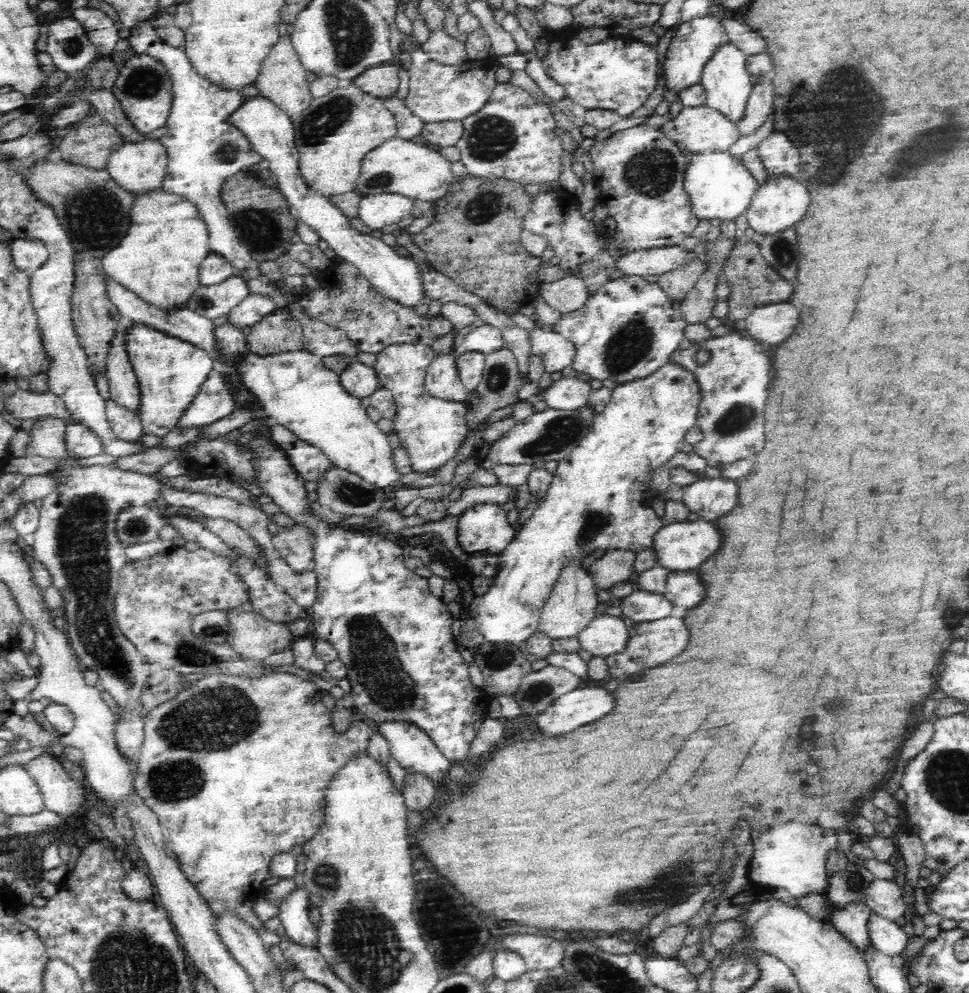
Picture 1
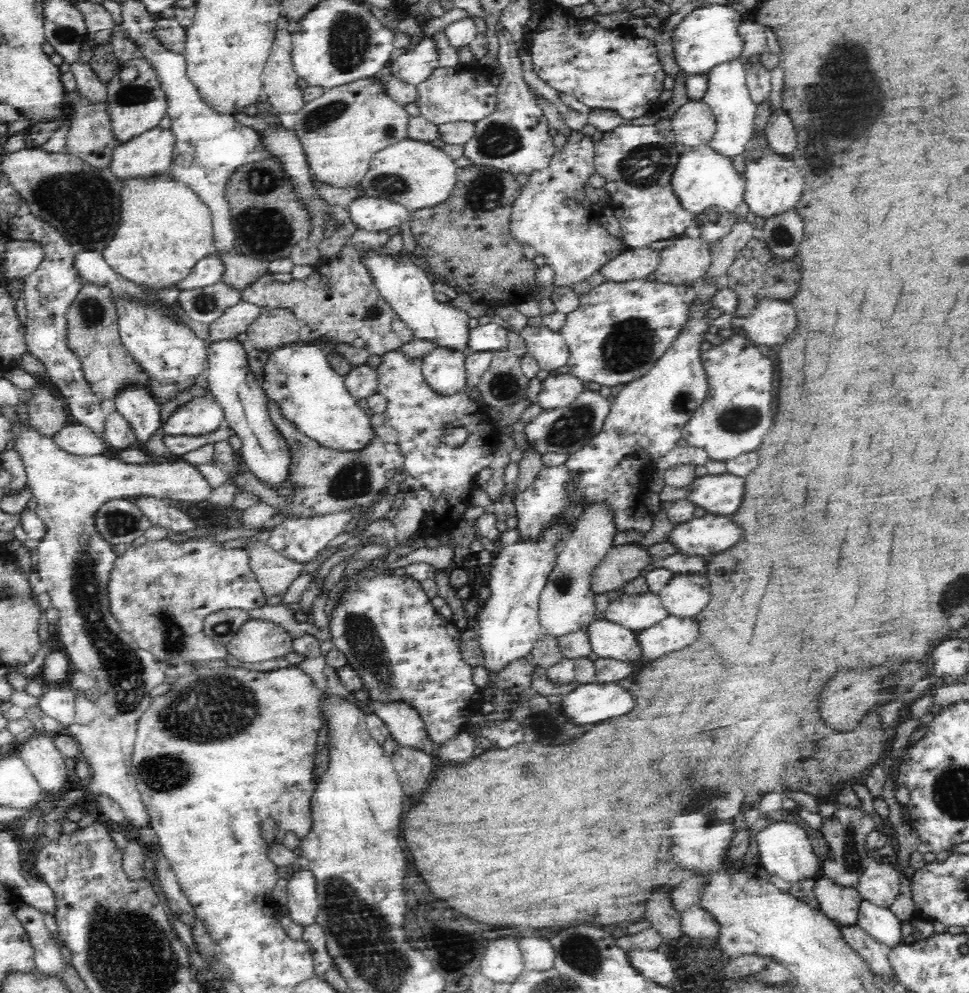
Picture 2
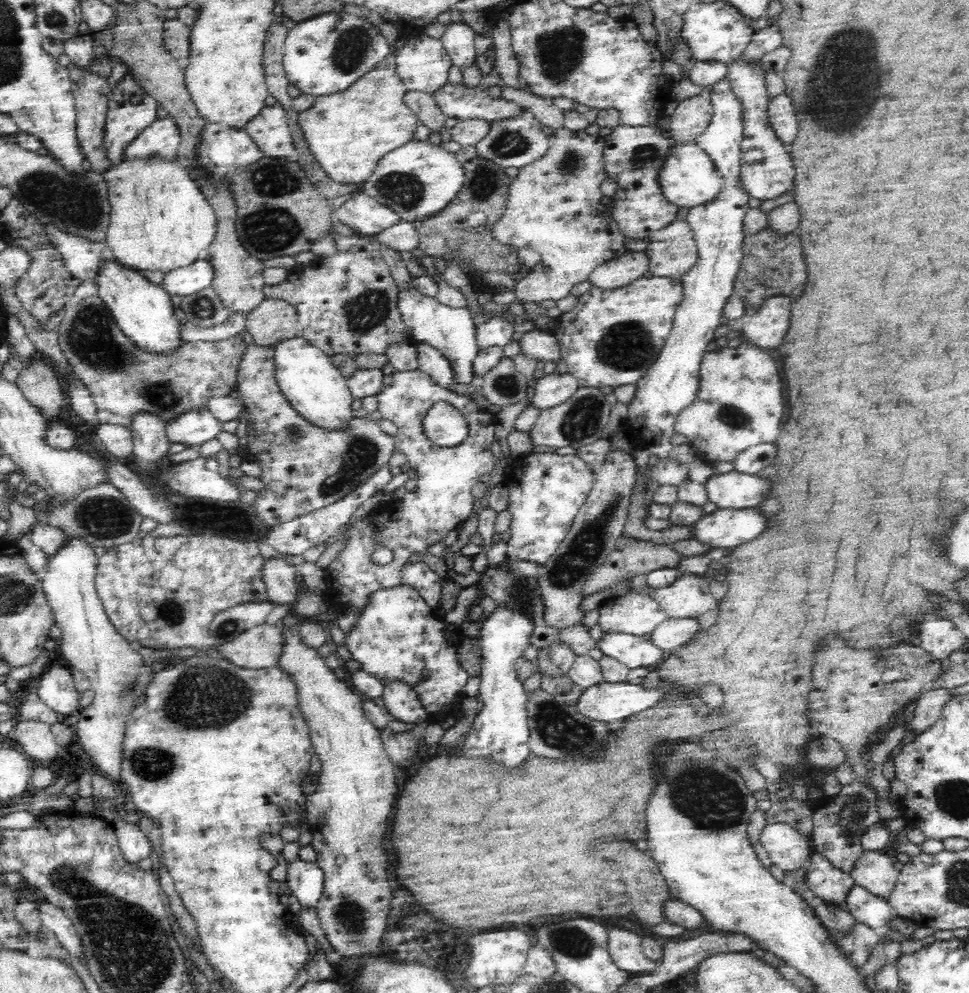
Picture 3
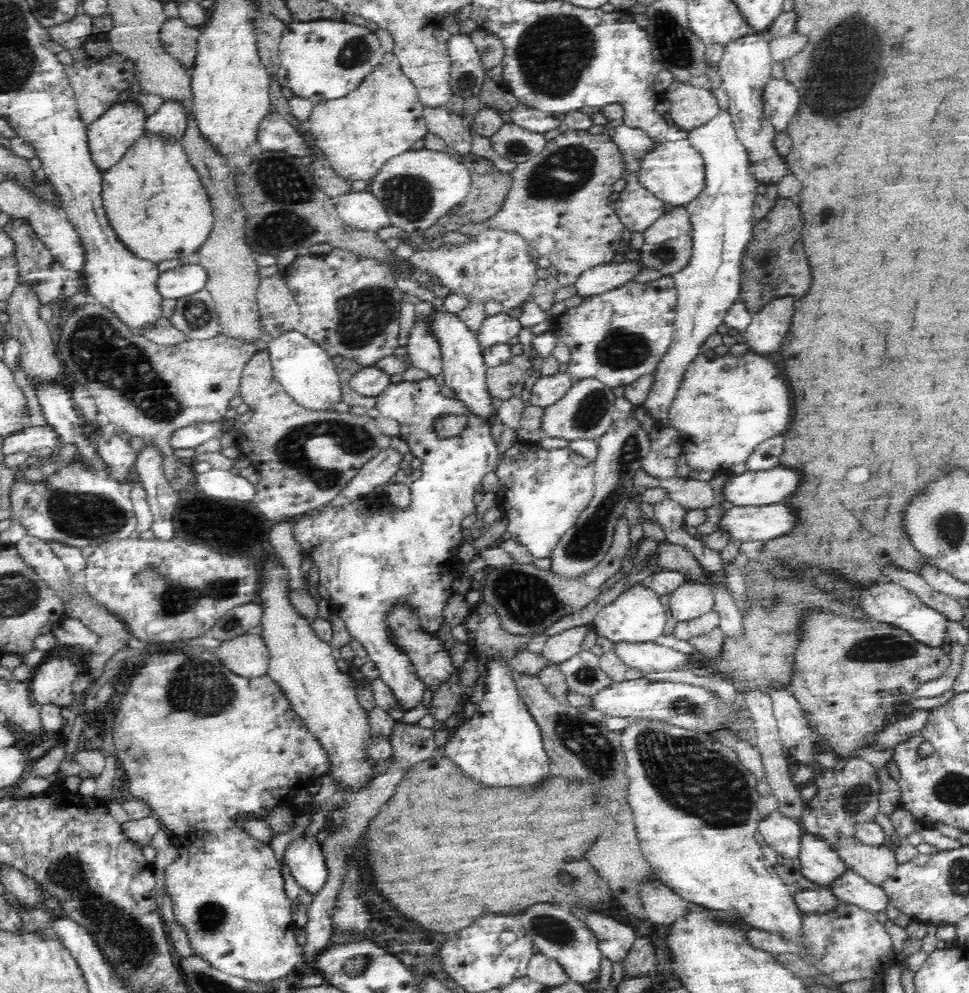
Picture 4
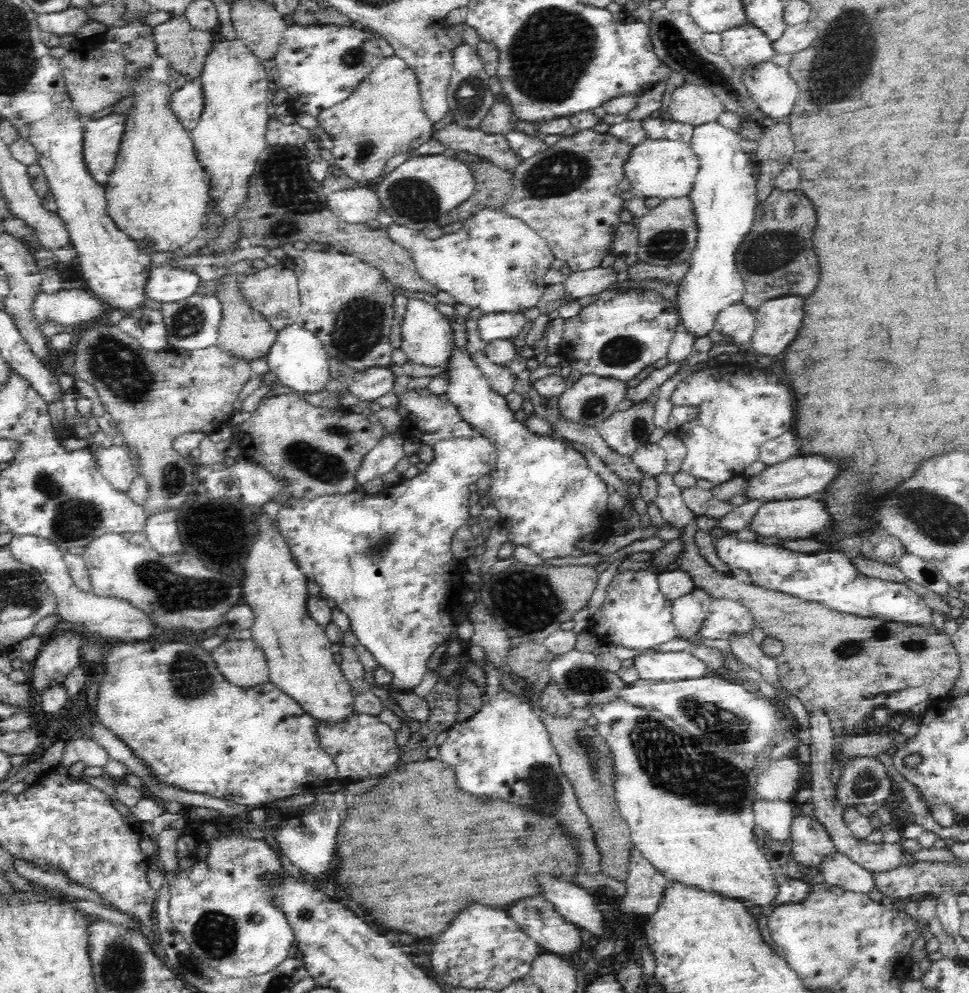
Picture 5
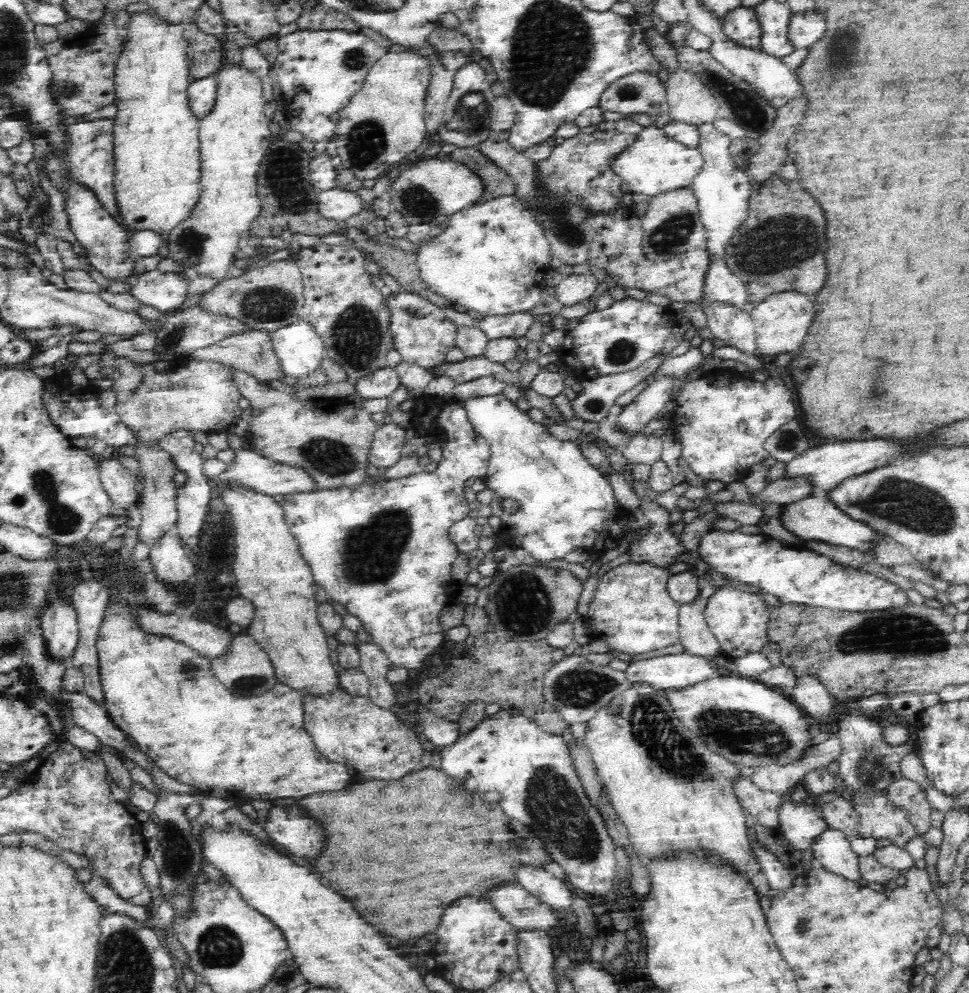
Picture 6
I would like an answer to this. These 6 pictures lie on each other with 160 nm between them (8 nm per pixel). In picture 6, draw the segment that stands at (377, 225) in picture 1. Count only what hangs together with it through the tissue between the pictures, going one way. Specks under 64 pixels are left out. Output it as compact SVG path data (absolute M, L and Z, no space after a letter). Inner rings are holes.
M336 188L319 192L316 195L318 212L326 220L346 220L364 209L363 205L356 191Z

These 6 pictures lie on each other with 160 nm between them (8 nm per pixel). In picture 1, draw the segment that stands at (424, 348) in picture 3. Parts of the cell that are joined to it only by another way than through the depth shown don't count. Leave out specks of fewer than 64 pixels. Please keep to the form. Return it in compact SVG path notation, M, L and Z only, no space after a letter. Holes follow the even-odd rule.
M454 347L449 351L436 353L426 367L425 388L428 394L452 402L465 401L468 394L460 384L459 368L456 365L461 353L462 350Z

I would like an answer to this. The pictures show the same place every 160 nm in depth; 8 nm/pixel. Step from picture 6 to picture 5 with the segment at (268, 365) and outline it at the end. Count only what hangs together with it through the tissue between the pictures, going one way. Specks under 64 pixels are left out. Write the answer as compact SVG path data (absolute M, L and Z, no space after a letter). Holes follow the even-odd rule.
M226 274L226 276L216 280L217 291L214 293L222 303L222 320L220 322L217 348L229 354L232 358L243 360L244 362L254 362L254 360L266 360L268 352L277 337L267 320L259 312L256 312L244 301L244 296L239 293L240 276L236 274Z

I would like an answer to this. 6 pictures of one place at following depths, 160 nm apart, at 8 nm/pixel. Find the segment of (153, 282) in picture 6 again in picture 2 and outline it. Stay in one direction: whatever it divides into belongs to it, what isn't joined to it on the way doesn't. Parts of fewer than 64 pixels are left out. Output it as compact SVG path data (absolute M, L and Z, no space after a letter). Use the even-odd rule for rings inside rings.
M215 252L210 256L201 258L191 268L190 272L175 284L175 287L182 291L210 286L219 282L224 269L223 262L221 262L220 257Z

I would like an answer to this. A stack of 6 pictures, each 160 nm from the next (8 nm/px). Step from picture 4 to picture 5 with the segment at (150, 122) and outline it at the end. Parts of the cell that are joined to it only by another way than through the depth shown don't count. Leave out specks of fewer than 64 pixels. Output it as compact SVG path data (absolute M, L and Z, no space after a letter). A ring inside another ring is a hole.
M199 79L178 82L172 94L172 109L188 131L196 126L204 112L204 85Z

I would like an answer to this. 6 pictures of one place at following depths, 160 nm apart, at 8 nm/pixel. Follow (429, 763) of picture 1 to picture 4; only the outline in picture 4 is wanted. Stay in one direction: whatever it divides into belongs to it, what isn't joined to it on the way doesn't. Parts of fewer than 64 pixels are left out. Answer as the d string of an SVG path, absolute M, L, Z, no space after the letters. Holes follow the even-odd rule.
M430 378L427 380L420 380L419 382L409 382L402 381L400 383L392 383L388 386L387 390L384 390L383 394L376 397L376 409L380 412L380 416L388 417L389 419L398 421L400 436L399 438L406 441L410 446L411 453L414 457L420 458L423 462L421 466L421 476L410 482L410 496L412 502L410 502L410 507L408 509L402 510L394 506L394 503L390 501L386 496L370 496L365 499L358 499L354 502L349 502L348 504L343 504L344 506L336 506L336 508L326 508L312 510L305 512L302 516L297 516L296 519L291 521L294 540L300 544L303 548L303 558L310 558L312 566L318 570L319 584L322 585L328 592L330 592L330 598L328 602L332 607L332 612L338 614L342 620L344 620L347 630L351 634L352 638L356 639L368 652L370 656L370 661L374 662L380 678L394 691L396 699L400 701L400 705L404 705L404 710L411 710L420 704L422 700L423 692L425 691L424 681L420 679L420 675L416 673L416 665L412 663L412 658L404 651L404 647L400 647L394 639L392 639L392 633L388 629L388 612L392 610L392 606L405 606L409 610L413 610L417 622L419 622L419 628L424 634L429 634L429 636L438 636L438 632L442 630L442 624L447 619L445 612L446 604L450 600L450 596L454 595L455 592L452 591L452 582L454 582L454 577L452 577L452 568L455 566L455 559L452 557L452 548L461 543L462 540L462 520L464 518L476 513L476 504L474 503L474 494L476 494L476 486L482 482L482 478L492 472L497 467L498 458L498 444L492 436L490 436L490 423L484 423L476 417L471 417L469 419L466 428L458 434L458 436L439 436L436 432L436 423L438 420L443 420L445 417L466 414L466 409L464 405L460 403L456 398L446 398L442 395L440 387L436 384L435 378Z

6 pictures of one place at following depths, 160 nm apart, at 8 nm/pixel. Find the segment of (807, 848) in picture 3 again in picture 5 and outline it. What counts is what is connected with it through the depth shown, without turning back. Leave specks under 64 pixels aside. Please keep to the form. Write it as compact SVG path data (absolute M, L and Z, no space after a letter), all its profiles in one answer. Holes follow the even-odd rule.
M756 796L752 801L755 824L765 830L767 837L780 842L790 838L790 827L794 816L792 801L764 799Z

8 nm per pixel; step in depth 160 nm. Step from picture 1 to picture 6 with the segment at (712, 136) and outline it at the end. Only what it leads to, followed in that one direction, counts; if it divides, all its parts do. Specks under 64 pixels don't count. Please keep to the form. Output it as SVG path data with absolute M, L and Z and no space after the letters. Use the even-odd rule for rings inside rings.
M679 67L669 74L665 93L672 121L701 125L713 123L719 118L717 110L720 102L708 85L690 69Z

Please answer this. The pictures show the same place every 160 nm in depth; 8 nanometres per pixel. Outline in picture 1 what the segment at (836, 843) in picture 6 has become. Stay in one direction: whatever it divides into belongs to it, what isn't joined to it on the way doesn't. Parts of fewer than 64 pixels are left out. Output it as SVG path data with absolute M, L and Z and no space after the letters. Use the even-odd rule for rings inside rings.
M871 912L867 926L871 944L880 952L891 957L901 955L904 952L909 938L904 932L904 928L895 920Z

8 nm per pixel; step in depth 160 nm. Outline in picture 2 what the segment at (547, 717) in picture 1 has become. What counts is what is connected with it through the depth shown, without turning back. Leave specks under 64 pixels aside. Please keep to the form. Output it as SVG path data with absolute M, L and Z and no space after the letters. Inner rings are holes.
M590 683L578 686L572 694L562 698L562 710L574 723L598 724L610 718L620 718L628 712L632 712L636 706L636 696L630 689L623 688L619 683Z

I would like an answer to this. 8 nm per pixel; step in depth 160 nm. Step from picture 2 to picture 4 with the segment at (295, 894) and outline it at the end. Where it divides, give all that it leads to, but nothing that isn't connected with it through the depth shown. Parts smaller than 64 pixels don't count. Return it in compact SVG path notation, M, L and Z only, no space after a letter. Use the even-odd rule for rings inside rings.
M302 833L296 836L286 852L284 859L298 885L314 895L326 882L328 868L322 848L323 842L318 840L318 834L306 836Z

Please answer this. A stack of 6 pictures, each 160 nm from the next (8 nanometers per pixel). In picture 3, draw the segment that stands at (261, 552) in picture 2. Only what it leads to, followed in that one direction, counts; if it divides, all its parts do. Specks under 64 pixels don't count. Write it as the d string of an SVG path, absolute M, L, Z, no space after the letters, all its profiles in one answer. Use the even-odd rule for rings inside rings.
M268 558L263 564L268 600L275 604L293 605L300 598L299 577L294 565L284 558Z

